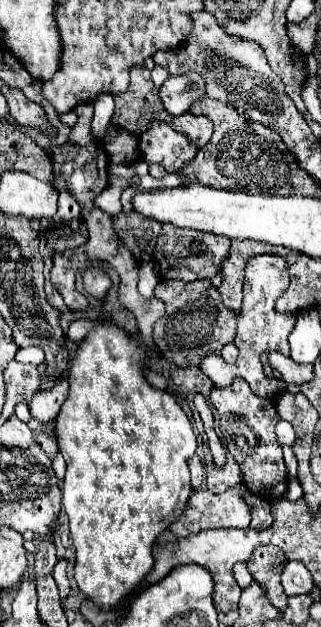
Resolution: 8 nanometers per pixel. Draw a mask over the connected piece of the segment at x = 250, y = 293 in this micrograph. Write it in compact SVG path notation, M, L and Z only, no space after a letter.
M265 254L265 256L253 256L247 262L245 270L245 286L243 286L243 308L239 312L237 320L237 336L235 336L235 346L239 348L239 358L235 364L228 364L220 354L211 354L203 360L199 366L205 376L211 378L215 386L229 386L235 378L243 378L251 390L261 396L261 398L273 398L279 392L287 388L283 378L273 378L265 376L263 364L261 364L261 354L277 350L285 356L289 356L289 342L287 336L291 334L295 326L295 314L291 312L277 312L275 310L275 300L289 288L289 274L287 274L287 264L281 256L277 254Z

